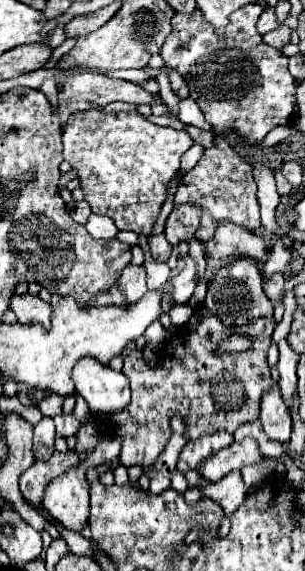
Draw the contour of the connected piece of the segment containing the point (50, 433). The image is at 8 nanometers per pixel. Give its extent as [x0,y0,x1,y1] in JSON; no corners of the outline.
[33,417,55,461]

